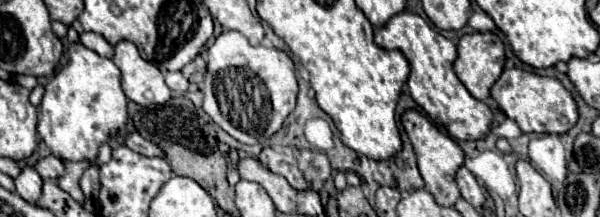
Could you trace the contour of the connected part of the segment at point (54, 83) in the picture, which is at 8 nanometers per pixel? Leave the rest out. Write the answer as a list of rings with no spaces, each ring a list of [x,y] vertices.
[[[82,43],[68,47],[70,61],[46,85],[40,103],[38,137],[60,161],[88,161],[96,165],[98,147],[108,143],[128,123],[126,95],[120,83],[120,69],[112,59],[100,57]]]

